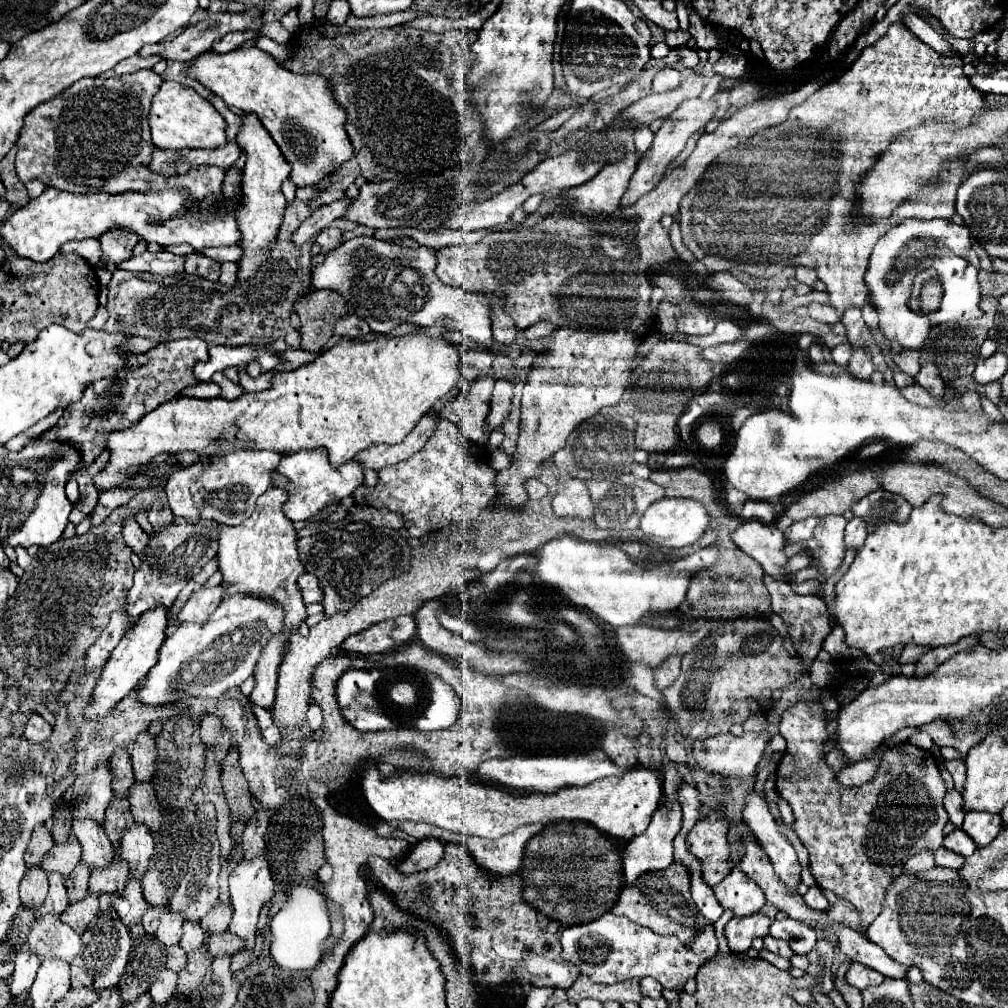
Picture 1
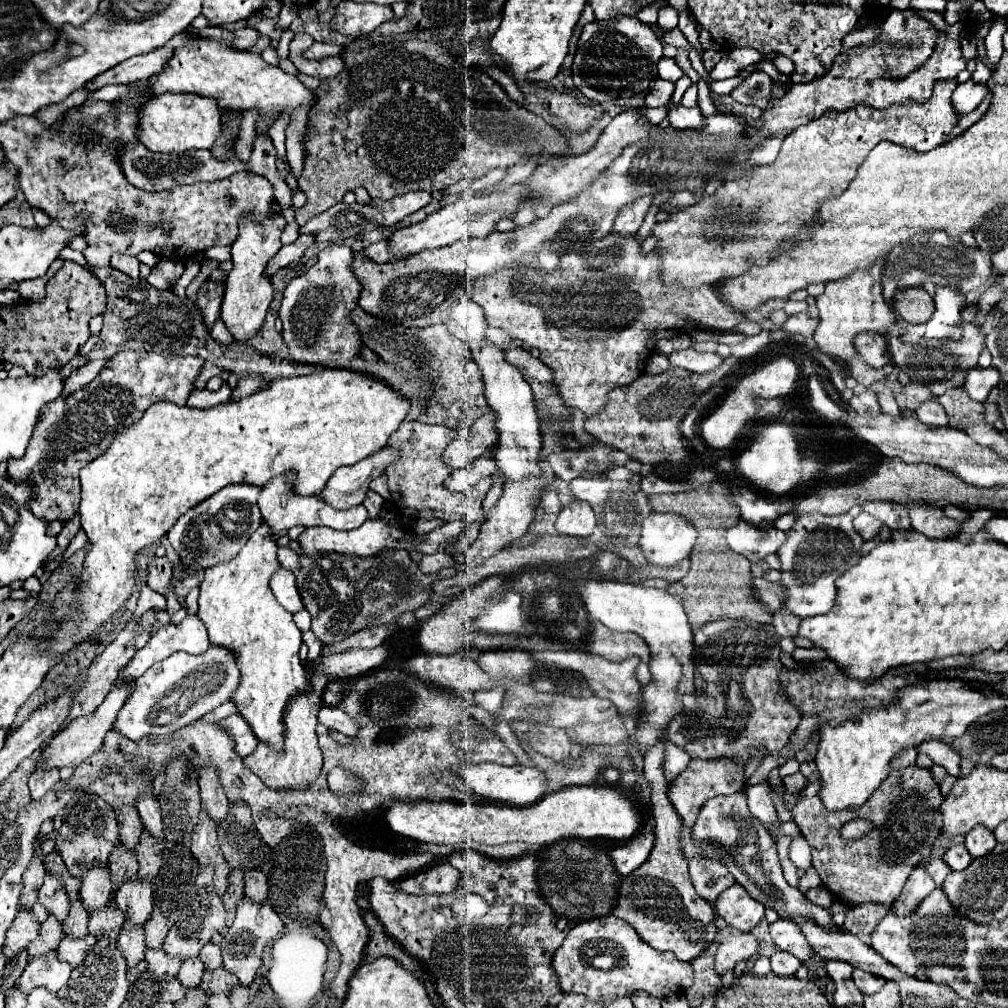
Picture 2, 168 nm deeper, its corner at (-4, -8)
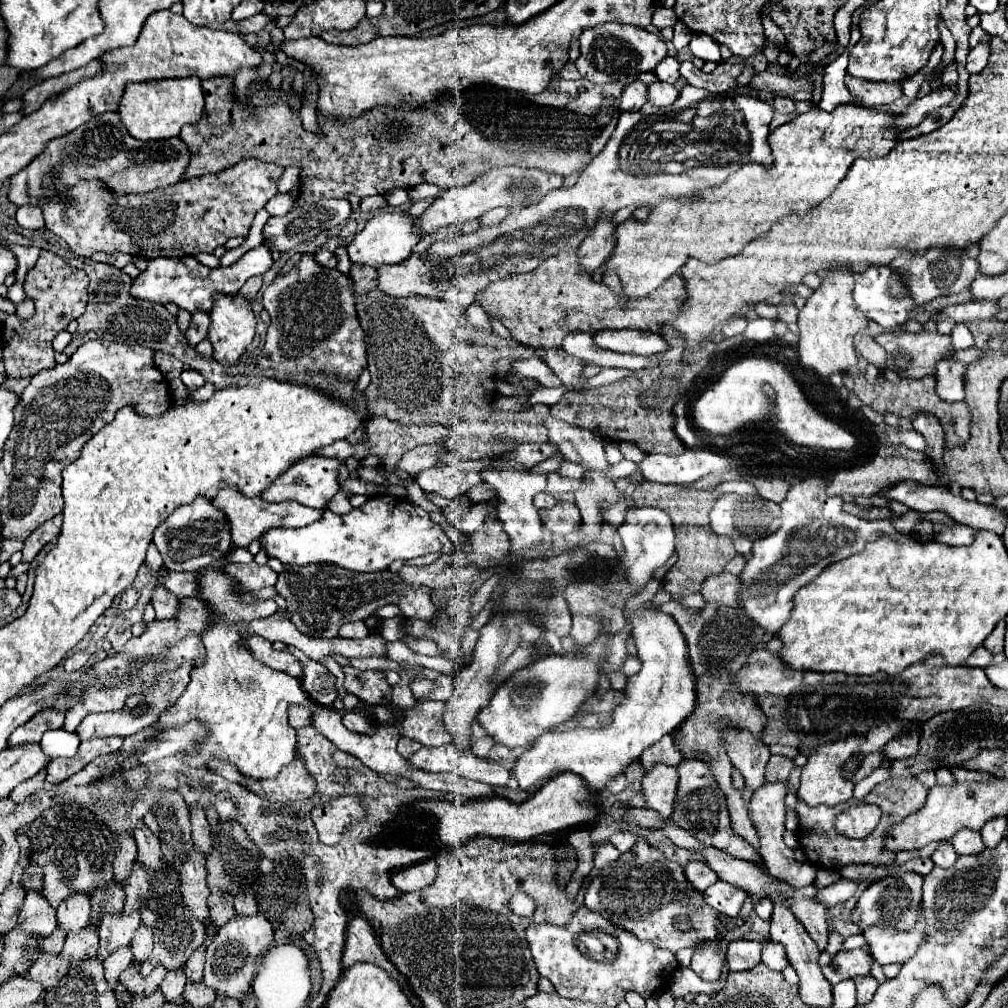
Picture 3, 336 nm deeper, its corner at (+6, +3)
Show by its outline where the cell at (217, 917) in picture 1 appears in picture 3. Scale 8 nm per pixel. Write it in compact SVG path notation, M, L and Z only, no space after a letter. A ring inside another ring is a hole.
M200 947L184 965L184 975L188 977L188 981L192 983L200 983L202 981L202 971L204 971L204 949Z

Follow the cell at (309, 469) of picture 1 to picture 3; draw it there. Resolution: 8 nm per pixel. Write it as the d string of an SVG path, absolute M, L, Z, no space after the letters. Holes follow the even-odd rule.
M226 487L222 491L218 491L218 495L212 499L214 507L218 507L218 511L222 511L230 523L230 537L232 537L232 545L236 547L248 547L254 539L258 539L262 533L266 533L272 527L294 527L300 529L308 523L314 523L316 519L322 517L322 509L310 509L310 507L302 507L296 501L284 501L284 503L268 503L262 501L260 497L244 497L238 493L236 487Z

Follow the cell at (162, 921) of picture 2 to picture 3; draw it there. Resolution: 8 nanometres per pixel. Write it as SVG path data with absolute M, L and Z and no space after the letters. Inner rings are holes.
M140 925L134 939L132 939L130 949L134 955L134 963L144 963L152 951L152 927Z

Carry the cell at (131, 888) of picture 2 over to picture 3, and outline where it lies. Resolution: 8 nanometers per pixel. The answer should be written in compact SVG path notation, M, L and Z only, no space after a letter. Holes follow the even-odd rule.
M108 915L102 919L102 925L98 929L100 937L100 949L98 959L106 959L116 947L130 945L136 929L140 927L140 915Z

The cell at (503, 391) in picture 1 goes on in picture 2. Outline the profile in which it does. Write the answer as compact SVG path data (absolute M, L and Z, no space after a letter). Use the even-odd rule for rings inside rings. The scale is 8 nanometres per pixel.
M488 412L486 416L476 420L476 424L468 432L458 430L456 440L446 448L444 458L456 470L470 468L478 456L482 456L496 444L496 438L496 414Z

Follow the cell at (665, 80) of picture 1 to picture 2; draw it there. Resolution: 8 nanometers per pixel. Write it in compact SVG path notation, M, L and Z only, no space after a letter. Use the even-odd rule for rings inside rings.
M658 78L650 92L646 94L646 108L658 108L658 106L666 106L668 100L672 98L674 94L674 84L672 82L666 82L662 78Z

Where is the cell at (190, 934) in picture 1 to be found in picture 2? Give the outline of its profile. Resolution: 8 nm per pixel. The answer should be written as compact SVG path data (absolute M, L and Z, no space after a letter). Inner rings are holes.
M188 958L188 960L182 962L182 968L178 972L178 980L186 988L198 986L200 978L202 978L202 972L204 972L204 964L200 962L200 958Z

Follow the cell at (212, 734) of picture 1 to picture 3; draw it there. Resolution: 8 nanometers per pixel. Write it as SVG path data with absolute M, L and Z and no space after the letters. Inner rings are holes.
M202 809L192 811L192 843L204 857L210 855L212 851L212 841L210 841L210 825L206 821L206 815Z

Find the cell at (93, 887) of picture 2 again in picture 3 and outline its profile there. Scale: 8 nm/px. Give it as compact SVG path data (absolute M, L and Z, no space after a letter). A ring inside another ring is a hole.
M70 895L66 901L56 911L58 927L68 935L68 933L78 933L88 925L90 919L90 899L88 895Z

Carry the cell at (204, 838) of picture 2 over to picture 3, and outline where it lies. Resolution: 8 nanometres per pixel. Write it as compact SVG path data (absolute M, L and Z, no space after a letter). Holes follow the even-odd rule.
M194 849L180 867L180 891L184 907L188 907L198 921L206 921L206 899L210 895L210 889L206 885L206 859Z

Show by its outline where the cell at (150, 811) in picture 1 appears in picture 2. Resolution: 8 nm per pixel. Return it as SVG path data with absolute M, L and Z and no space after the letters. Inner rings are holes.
M142 830L140 834L140 842L136 846L136 858L138 858L138 874L152 880L158 874L158 868L162 864L162 850L164 850L164 842L152 838L148 834L148 830Z

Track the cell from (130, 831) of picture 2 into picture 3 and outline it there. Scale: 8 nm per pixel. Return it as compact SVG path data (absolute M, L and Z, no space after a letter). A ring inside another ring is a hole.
M124 833L118 837L116 859L114 859L114 881L118 885L126 883L126 879L130 877L134 861L136 861L136 843L134 843L132 835Z

